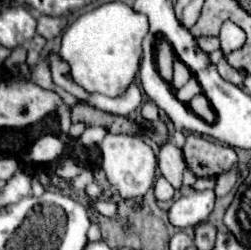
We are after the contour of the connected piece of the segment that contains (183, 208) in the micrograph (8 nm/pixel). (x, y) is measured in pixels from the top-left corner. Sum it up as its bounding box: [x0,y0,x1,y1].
[168,191,214,229]

